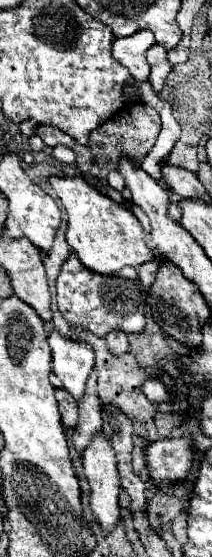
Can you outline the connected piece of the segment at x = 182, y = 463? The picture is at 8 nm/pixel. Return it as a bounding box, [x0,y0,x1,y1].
[146,437,196,489]

